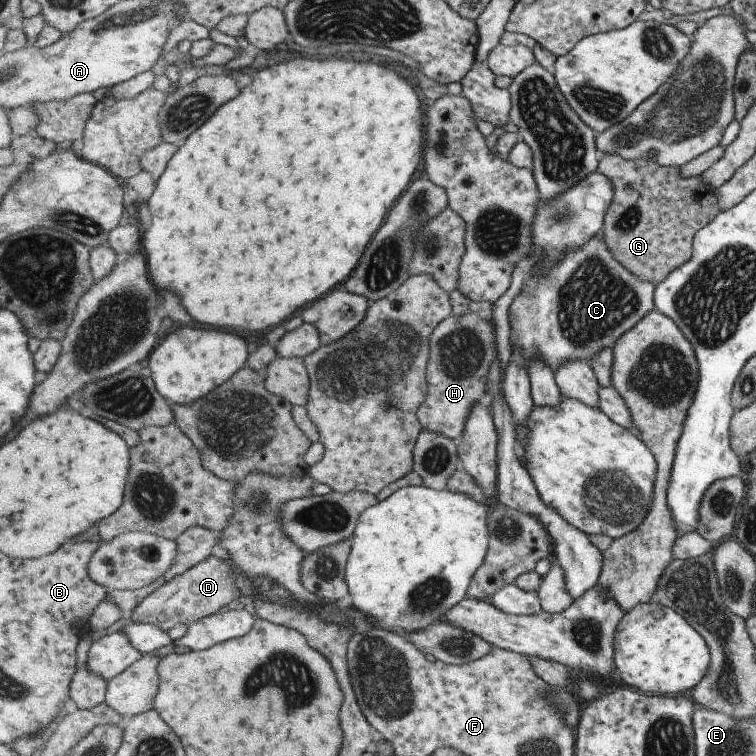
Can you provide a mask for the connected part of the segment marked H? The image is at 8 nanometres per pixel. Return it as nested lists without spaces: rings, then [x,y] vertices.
[[[475,313],[453,316],[435,326],[429,338],[427,362],[427,398],[417,410],[423,430],[459,440],[468,422],[472,406],[488,398],[488,374],[497,358],[492,320],[482,320]]]

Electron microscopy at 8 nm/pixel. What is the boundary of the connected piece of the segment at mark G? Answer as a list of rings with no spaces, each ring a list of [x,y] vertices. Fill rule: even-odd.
[[[602,154],[597,170],[607,175],[615,191],[613,202],[604,220],[603,238],[620,263],[623,263],[637,278],[654,283],[655,286],[661,284],[672,270],[689,260],[692,256],[692,241],[695,239],[695,234],[719,212],[719,200],[712,191],[708,190],[703,178],[697,176],[685,179],[678,168],[665,167],[646,158],[627,161],[617,154]],[[661,202],[665,202],[665,230],[659,230],[659,224],[661,224],[659,210],[663,206]]]

